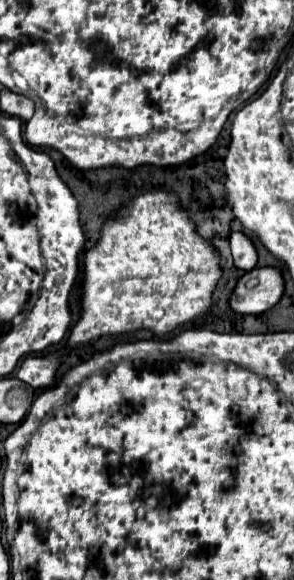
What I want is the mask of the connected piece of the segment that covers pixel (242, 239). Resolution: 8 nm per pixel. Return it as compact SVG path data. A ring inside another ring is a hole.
M233 232L231 234L231 252L233 252L233 262L237 268L241 268L241 270L255 268L257 248L245 232Z

